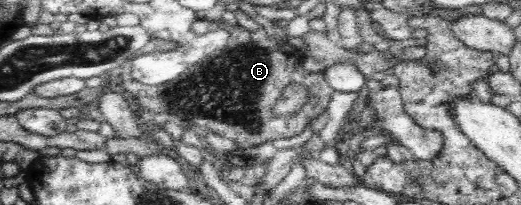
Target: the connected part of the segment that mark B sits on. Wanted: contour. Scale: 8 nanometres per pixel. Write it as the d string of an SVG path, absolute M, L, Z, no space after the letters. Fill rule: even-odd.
M197 18L193 21L193 39L177 43L177 47L168 50L170 41L151 39L149 43L134 56L132 61L132 78L144 84L137 98L141 99L145 116L167 112L179 116L182 120L198 125L214 134L237 142L237 149L249 149L274 139L296 139L308 127L312 126L317 117L328 111L334 93L333 87L325 80L324 73L311 73L302 68L302 63L291 53L285 53L287 45L282 45L281 39L271 39L265 29L259 26L254 30L245 29L239 24L226 23L223 18L219 21L208 21ZM290 84L304 85L314 96L314 101L305 109L305 113L298 114L295 118L275 118L273 107L281 97L283 89Z

